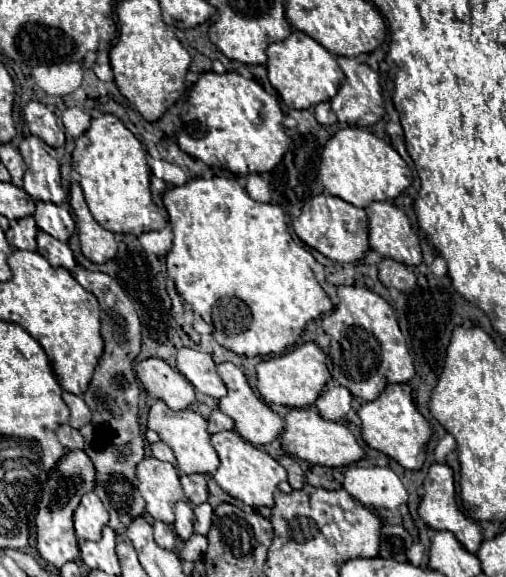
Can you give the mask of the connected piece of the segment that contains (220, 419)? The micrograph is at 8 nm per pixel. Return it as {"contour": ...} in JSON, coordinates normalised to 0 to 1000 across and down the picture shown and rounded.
{"contour":[[[421,709],[417,712],[417,719],[413,719],[413,750],[433,750],[433,747],[457,747],[457,744],[464,744],[464,730],[453,723],[453,719],[445,719],[437,709]]]}

